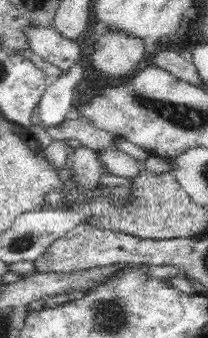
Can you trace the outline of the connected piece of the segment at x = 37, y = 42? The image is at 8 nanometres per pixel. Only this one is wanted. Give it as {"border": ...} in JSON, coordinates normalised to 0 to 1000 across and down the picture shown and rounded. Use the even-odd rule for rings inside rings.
{"border":[[[144,68],[120,74],[120,109],[159,160],[313,213],[380,178],[380,136],[293,107],[274,89],[250,80],[168,80]]]}

